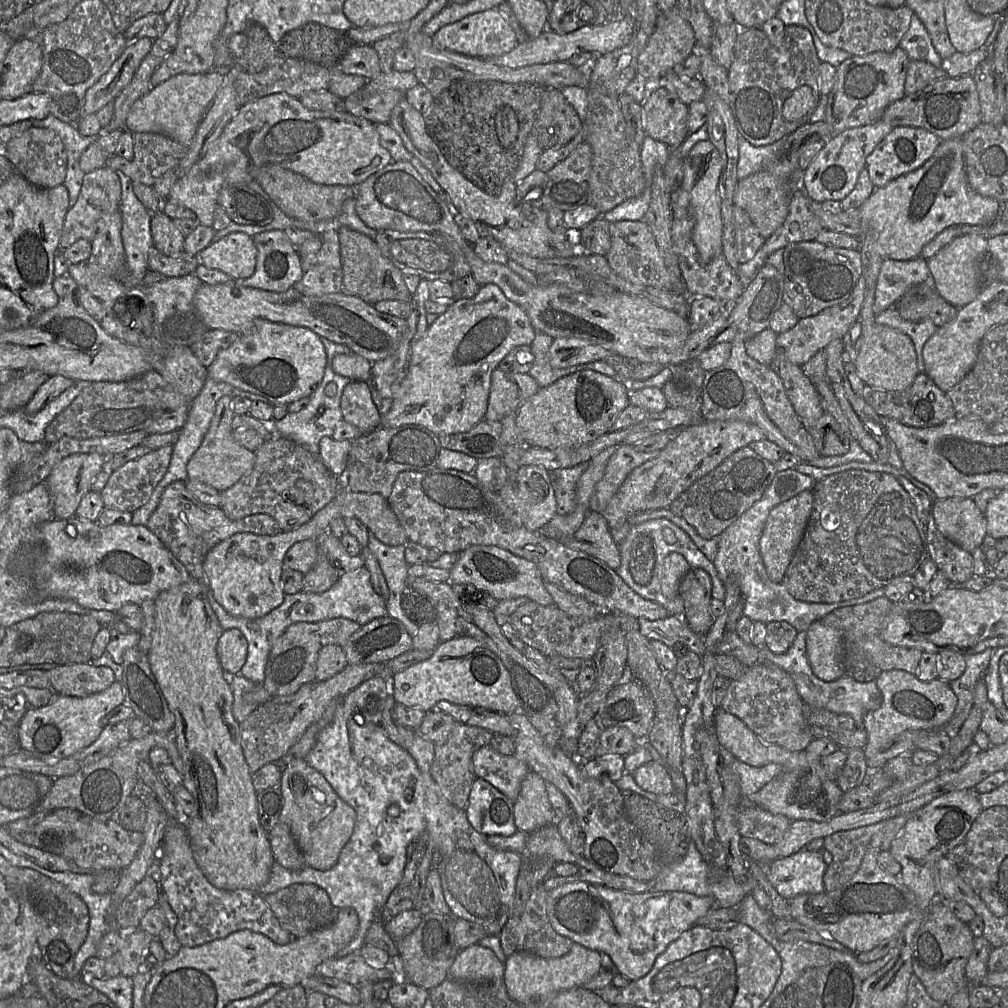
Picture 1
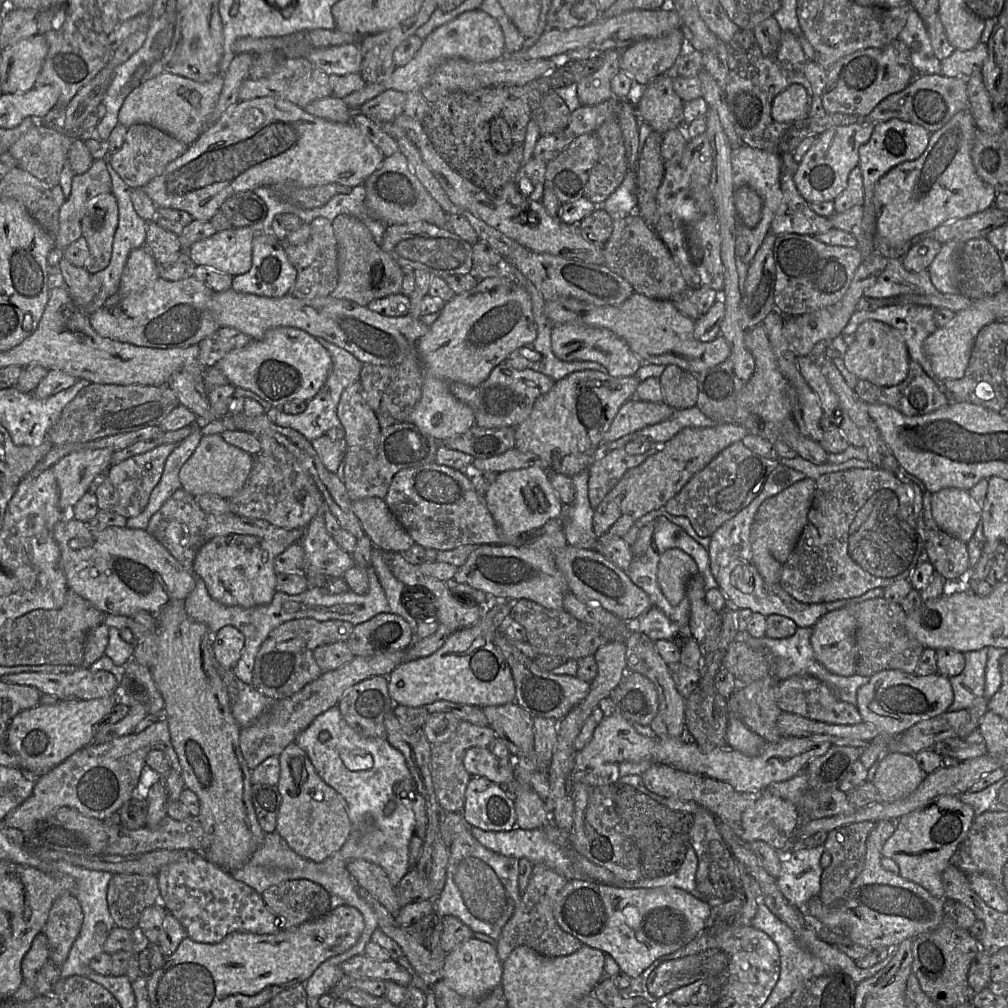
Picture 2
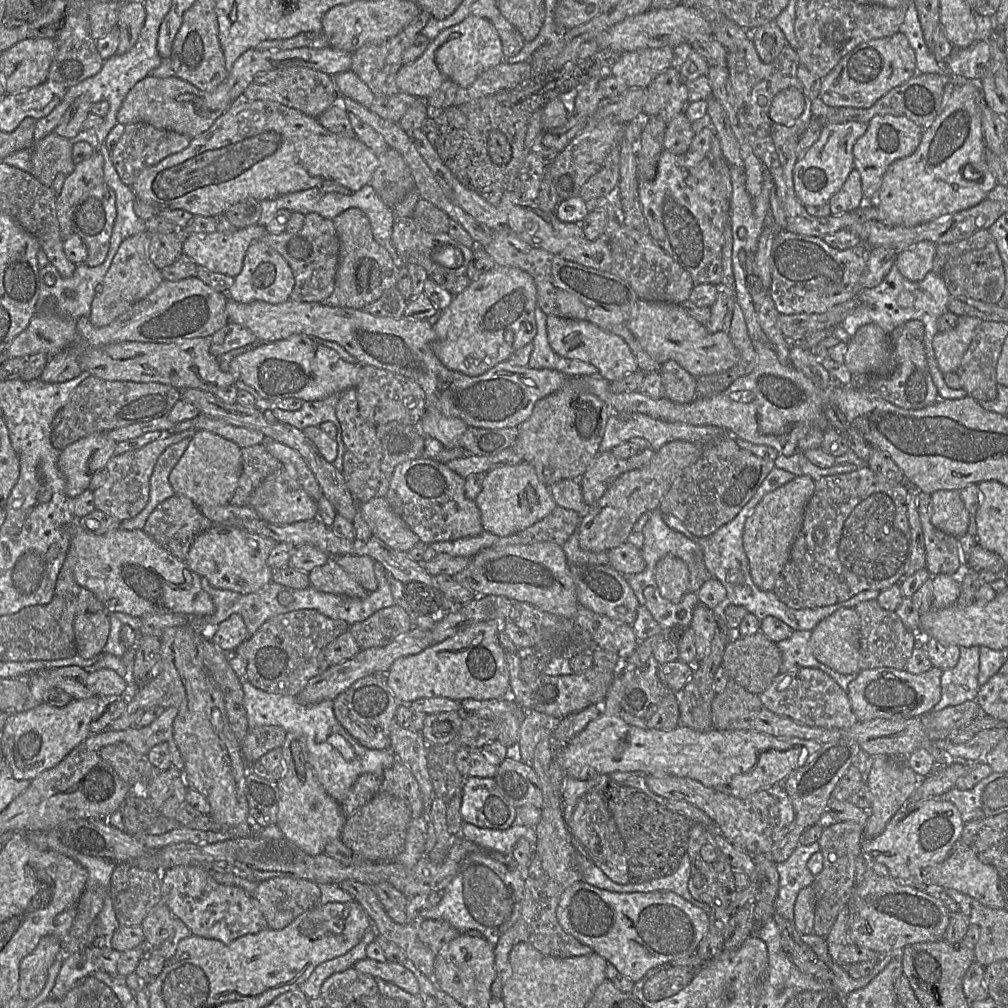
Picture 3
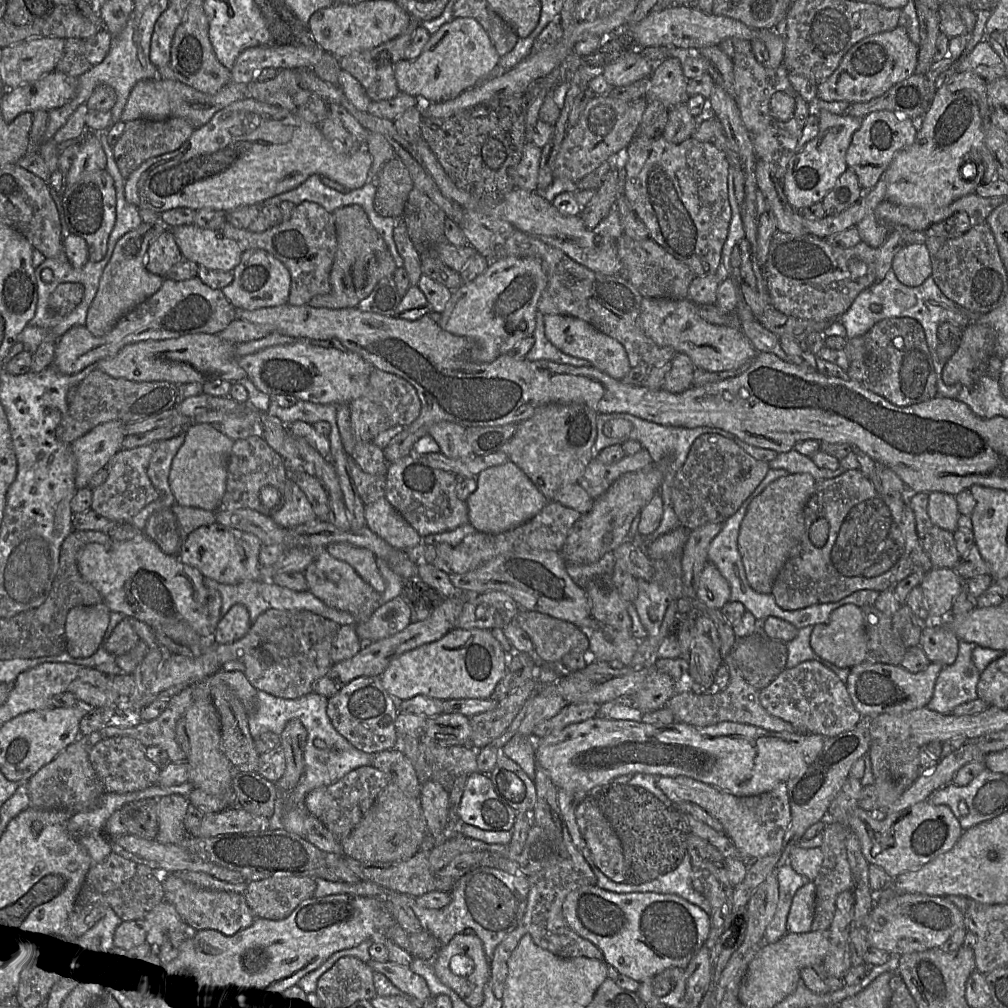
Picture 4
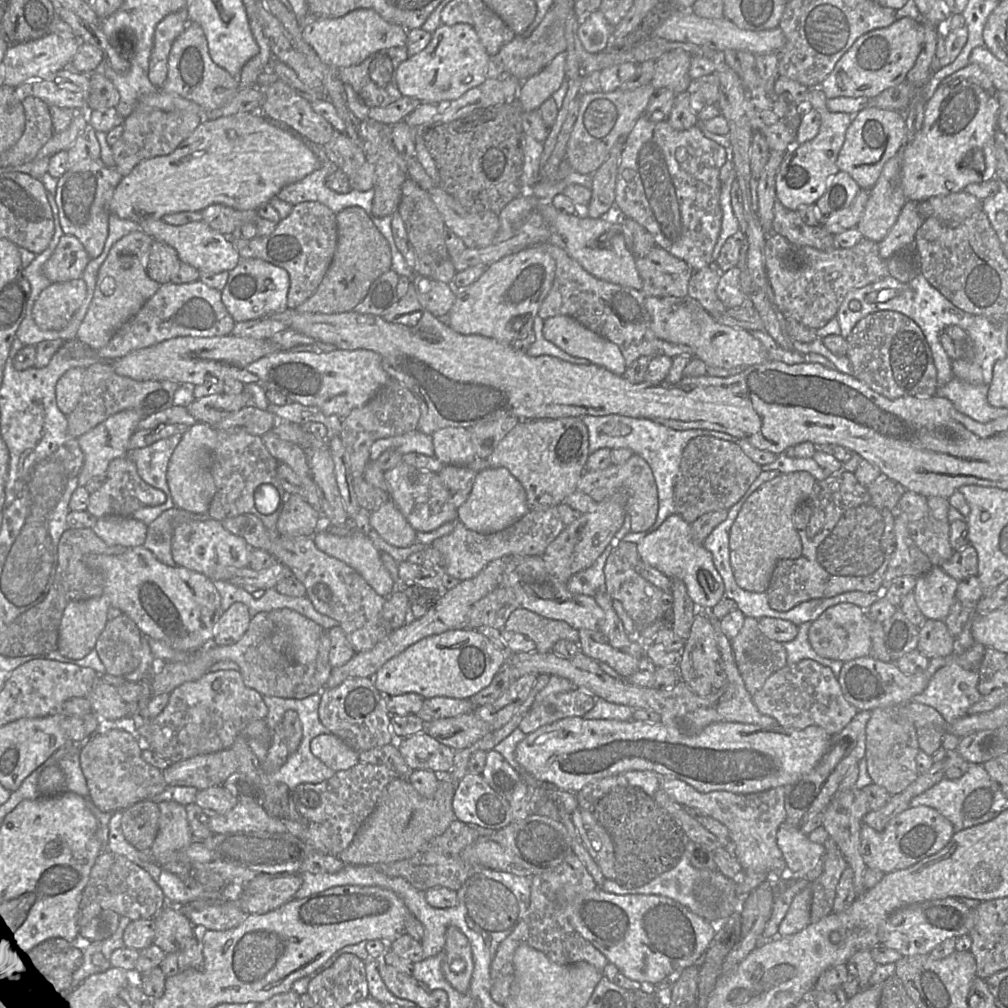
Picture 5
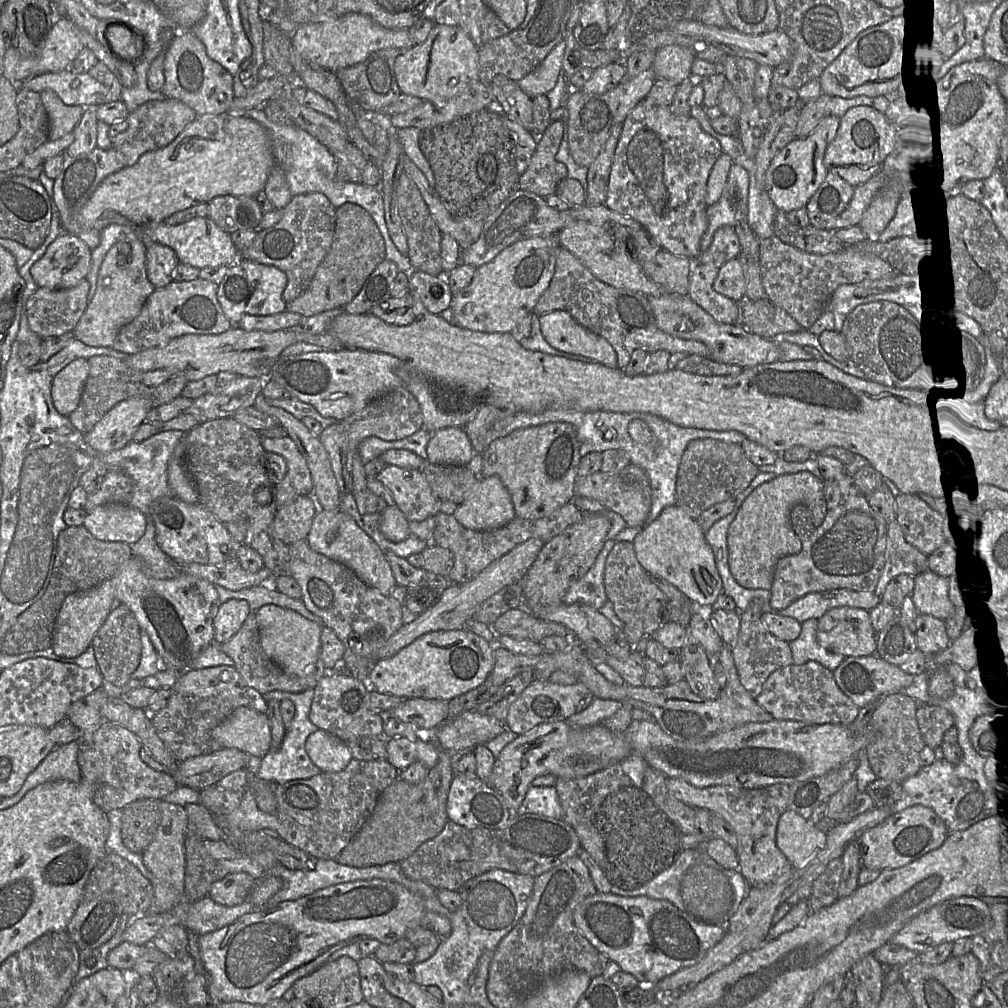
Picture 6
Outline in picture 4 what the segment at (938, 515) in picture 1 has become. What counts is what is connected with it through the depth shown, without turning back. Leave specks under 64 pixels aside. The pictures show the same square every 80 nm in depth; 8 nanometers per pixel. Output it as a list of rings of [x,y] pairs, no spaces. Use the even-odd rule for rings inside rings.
[[[940,491],[930,492],[928,515],[933,524],[953,533],[958,528],[960,515],[955,495]]]

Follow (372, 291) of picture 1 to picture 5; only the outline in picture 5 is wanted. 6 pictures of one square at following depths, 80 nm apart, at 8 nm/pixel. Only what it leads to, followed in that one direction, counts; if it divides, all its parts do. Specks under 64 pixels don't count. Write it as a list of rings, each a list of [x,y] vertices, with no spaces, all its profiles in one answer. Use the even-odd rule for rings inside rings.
[[[359,206],[347,207],[336,214],[338,241],[333,260],[312,296],[296,310],[301,313],[338,314],[353,311],[367,295],[371,284],[392,269],[389,244],[370,216]]]

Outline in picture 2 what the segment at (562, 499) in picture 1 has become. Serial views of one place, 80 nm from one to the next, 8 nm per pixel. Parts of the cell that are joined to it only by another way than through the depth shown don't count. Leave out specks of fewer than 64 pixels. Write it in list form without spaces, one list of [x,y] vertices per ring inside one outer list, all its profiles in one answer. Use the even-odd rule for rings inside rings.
[[[588,469],[571,477],[574,489],[574,500],[562,505],[560,518],[568,546],[593,550],[596,536],[592,529],[594,510],[588,500]]]

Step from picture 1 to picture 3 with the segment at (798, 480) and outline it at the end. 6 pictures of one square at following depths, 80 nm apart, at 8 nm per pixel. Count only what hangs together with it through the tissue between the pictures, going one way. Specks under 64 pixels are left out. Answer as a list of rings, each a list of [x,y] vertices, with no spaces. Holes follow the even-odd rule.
[[[774,467],[736,517],[721,526],[716,532],[708,537],[707,544],[703,546],[703,556],[709,574],[718,579],[725,587],[727,591],[727,600],[730,604],[745,607],[748,612],[757,616],[759,620],[770,615],[774,616],[788,624],[792,629],[794,629],[794,631],[813,630],[822,620],[838,609],[843,607],[854,608],[857,604],[863,601],[877,599],[880,591],[864,590],[846,601],[833,605],[816,608],[793,609],[779,600],[773,590],[763,591],[753,582],[750,574],[749,560],[743,547],[743,530],[745,522],[767,493],[776,490],[787,482],[793,480],[795,477],[796,476],[794,474],[787,470]]]

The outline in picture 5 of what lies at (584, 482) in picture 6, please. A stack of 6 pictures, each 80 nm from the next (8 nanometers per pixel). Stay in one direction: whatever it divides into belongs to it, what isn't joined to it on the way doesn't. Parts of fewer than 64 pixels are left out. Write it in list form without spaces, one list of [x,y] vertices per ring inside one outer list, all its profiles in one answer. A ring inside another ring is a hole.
[[[632,455],[621,465],[611,465],[606,469],[585,471],[577,483],[577,490],[589,495],[599,503],[618,492],[626,492],[628,499],[625,505],[626,514],[630,517],[631,531],[646,532],[655,523],[658,514],[658,491],[649,464],[639,455]]]

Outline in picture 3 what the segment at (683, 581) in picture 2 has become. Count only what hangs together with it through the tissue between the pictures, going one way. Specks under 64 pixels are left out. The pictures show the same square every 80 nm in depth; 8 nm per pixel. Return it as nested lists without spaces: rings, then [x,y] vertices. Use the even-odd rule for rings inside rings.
[[[667,555],[656,565],[656,582],[661,595],[673,604],[678,604],[690,591],[689,568],[682,559]]]

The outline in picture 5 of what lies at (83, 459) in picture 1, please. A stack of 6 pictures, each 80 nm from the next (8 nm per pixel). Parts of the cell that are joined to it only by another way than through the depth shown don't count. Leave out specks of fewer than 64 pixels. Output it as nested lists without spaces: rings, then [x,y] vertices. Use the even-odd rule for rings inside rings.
[[[123,410],[77,438],[84,454],[79,486],[84,487],[93,477],[105,474],[115,458],[126,455],[130,438],[142,419],[135,410]]]

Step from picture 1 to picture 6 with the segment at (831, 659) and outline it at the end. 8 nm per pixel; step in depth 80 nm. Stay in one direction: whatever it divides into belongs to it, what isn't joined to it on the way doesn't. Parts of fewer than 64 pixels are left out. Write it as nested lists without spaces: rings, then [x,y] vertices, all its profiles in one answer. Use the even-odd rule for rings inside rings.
[[[847,606],[832,608],[818,619],[817,641],[845,658],[874,655],[876,649],[869,612]]]

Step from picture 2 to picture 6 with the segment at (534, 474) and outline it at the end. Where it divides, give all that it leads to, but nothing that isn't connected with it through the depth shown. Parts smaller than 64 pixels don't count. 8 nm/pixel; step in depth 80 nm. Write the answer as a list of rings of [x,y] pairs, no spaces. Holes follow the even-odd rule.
[[[497,476],[479,477],[454,515],[464,527],[475,531],[498,529],[516,518],[511,496]]]

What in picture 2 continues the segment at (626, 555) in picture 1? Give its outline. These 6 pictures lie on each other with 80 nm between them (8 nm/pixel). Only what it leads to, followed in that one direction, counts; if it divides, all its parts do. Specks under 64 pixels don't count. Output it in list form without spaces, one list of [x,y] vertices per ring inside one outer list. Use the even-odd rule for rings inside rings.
[[[657,517],[639,529],[637,540],[631,545],[632,562],[624,572],[635,586],[643,590],[647,595],[650,595],[649,591],[655,588],[656,585],[657,566],[660,556],[670,549],[681,550],[693,558],[697,564],[698,573],[705,580],[706,591],[719,587],[711,573],[707,549],[689,537],[681,528],[669,522],[665,517]]]

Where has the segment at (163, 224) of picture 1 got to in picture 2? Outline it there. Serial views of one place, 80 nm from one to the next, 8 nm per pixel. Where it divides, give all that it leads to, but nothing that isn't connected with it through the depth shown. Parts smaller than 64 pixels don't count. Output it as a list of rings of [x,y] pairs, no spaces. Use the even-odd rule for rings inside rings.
[[[155,220],[148,222],[145,246],[157,264],[173,262],[182,252],[180,235],[160,227]]]

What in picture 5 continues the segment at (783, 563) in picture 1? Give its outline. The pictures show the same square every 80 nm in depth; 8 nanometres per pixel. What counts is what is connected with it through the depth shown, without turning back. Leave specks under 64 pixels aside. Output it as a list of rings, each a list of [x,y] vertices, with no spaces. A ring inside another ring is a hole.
[[[807,471],[781,473],[763,483],[744,502],[729,535],[730,562],[735,581],[742,589],[757,593],[766,592],[776,564],[783,559],[796,559],[801,556],[802,543],[793,524],[793,514],[801,503],[811,501],[816,484],[817,480]]]

